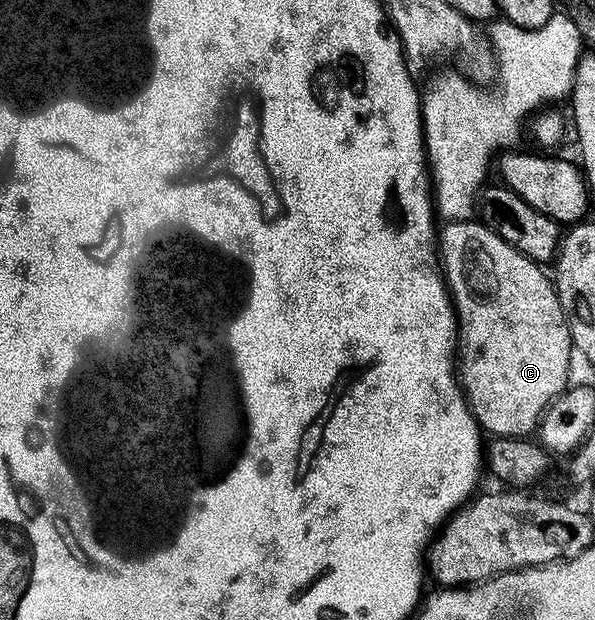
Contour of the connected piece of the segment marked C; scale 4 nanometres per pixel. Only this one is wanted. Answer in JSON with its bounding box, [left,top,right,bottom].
[439,218,575,437]

